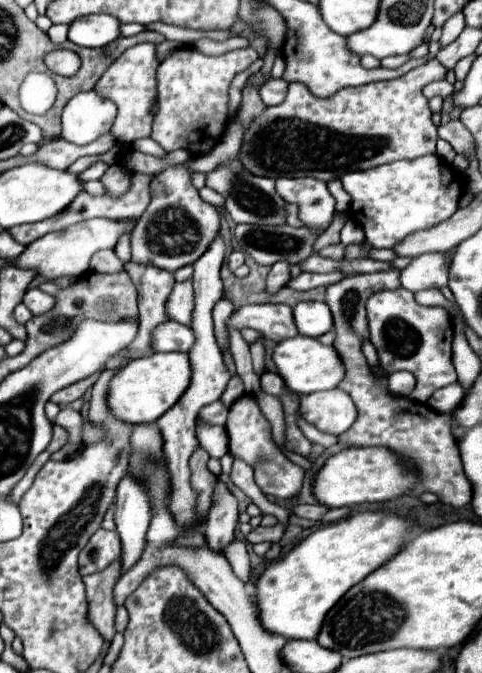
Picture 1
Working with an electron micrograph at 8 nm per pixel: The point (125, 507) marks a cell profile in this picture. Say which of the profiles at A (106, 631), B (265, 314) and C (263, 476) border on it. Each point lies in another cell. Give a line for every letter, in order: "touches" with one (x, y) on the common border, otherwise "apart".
A: touches (121, 565)
B: apart
C: apart

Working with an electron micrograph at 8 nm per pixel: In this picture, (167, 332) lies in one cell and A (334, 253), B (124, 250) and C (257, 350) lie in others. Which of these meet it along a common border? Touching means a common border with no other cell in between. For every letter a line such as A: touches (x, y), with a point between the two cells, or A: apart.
A: apart
B: apart
C: apart

